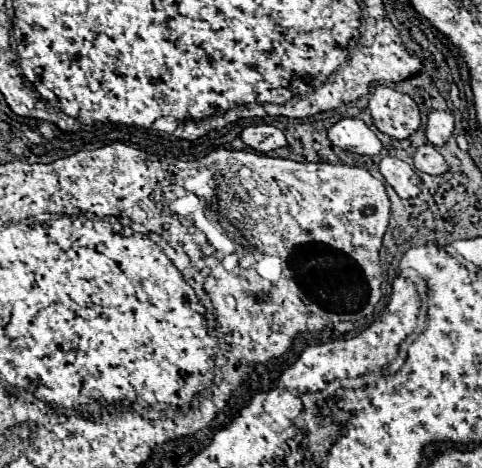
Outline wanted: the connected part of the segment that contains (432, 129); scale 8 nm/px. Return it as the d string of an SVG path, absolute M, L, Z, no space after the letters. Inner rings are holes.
M430 111L426 121L426 137L432 145L444 145L446 139L452 135L454 117L448 111Z

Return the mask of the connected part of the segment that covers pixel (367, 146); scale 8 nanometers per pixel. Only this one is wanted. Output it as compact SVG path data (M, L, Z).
M344 117L334 123L328 129L328 137L336 147L358 155L376 155L382 149L382 143L376 133L364 121L354 117Z

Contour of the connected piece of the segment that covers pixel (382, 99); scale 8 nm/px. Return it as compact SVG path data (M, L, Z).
M376 85L368 109L378 131L390 137L406 139L420 127L420 111L414 99L386 85Z

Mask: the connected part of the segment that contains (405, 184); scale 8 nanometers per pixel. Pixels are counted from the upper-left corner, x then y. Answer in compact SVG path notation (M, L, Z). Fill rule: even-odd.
M392 155L382 157L378 169L402 199L416 197L420 193L422 179L418 177L418 173L408 163L400 161L398 157L392 157Z

